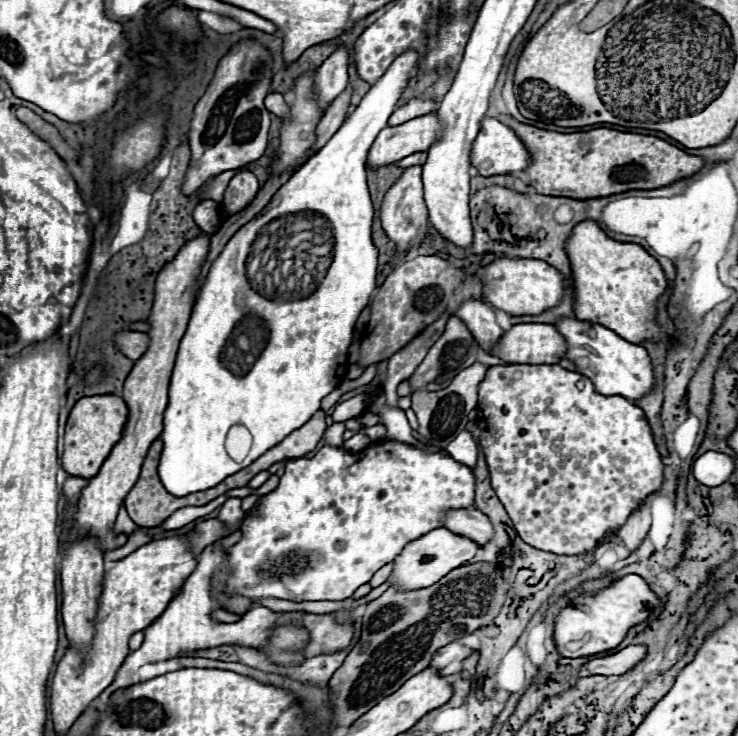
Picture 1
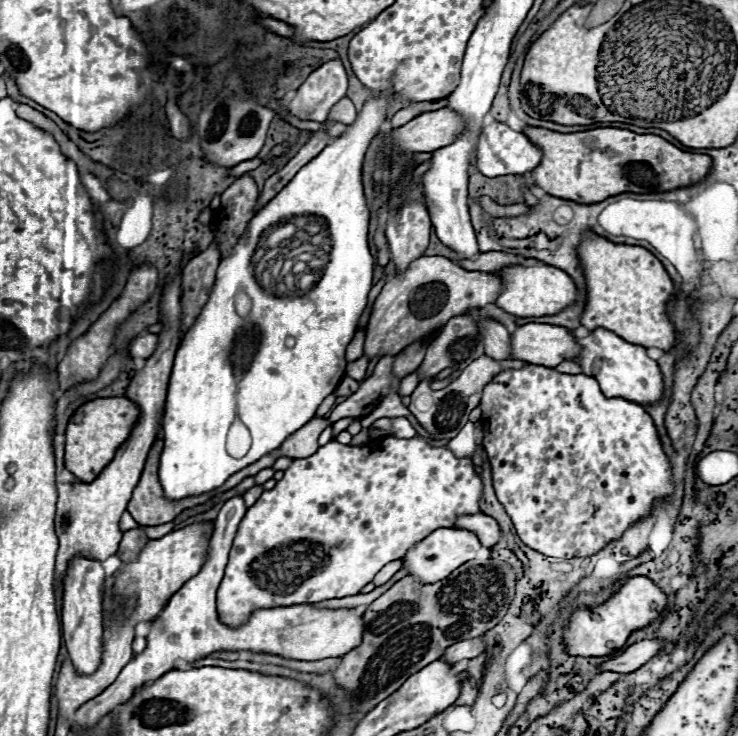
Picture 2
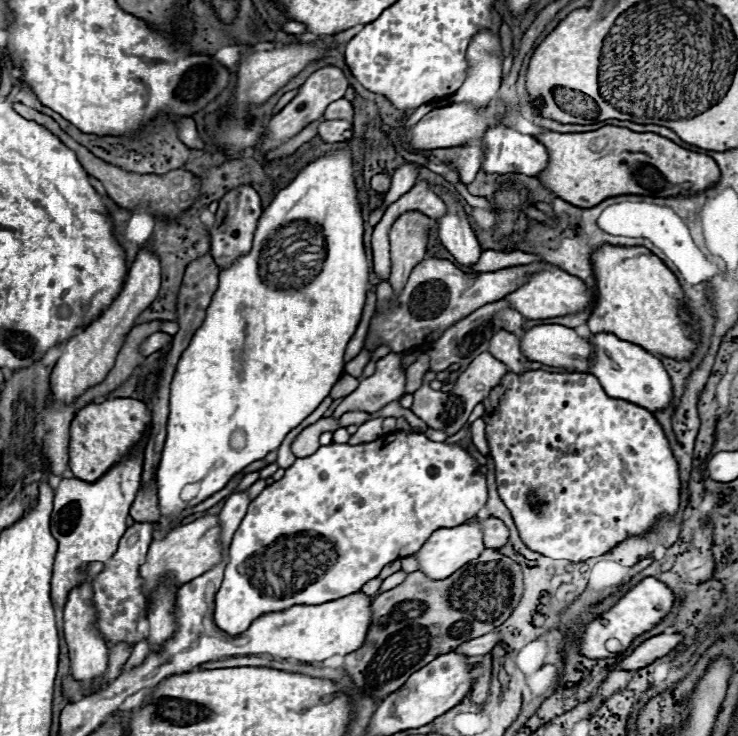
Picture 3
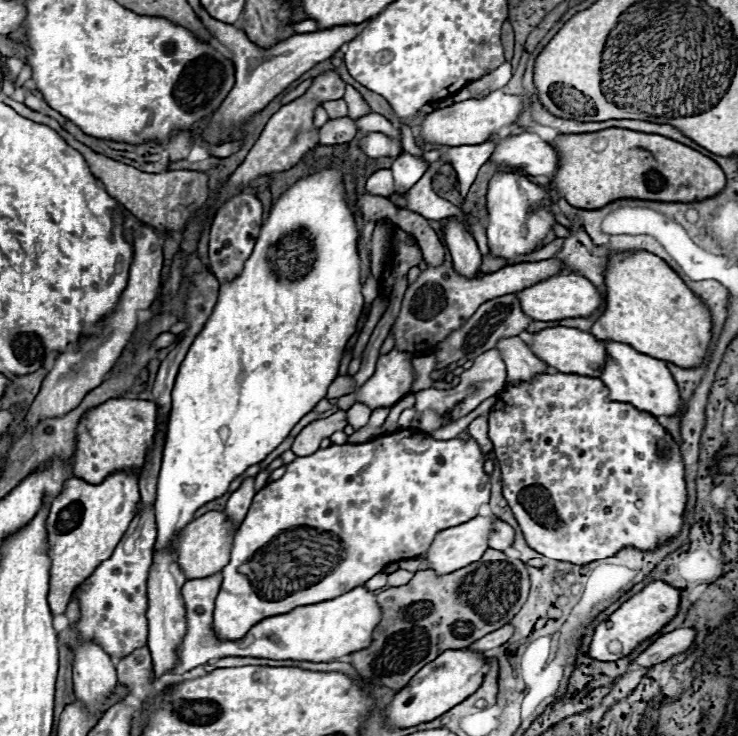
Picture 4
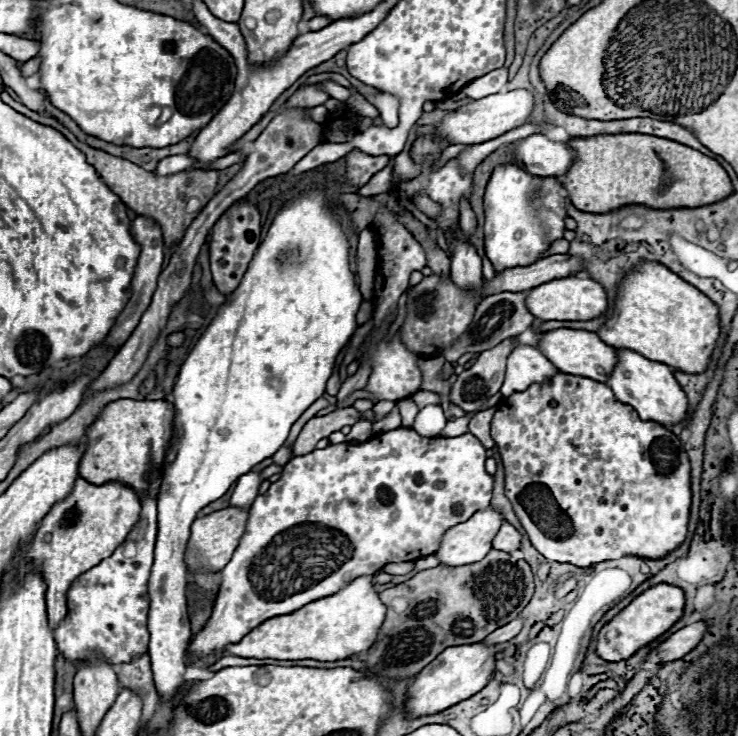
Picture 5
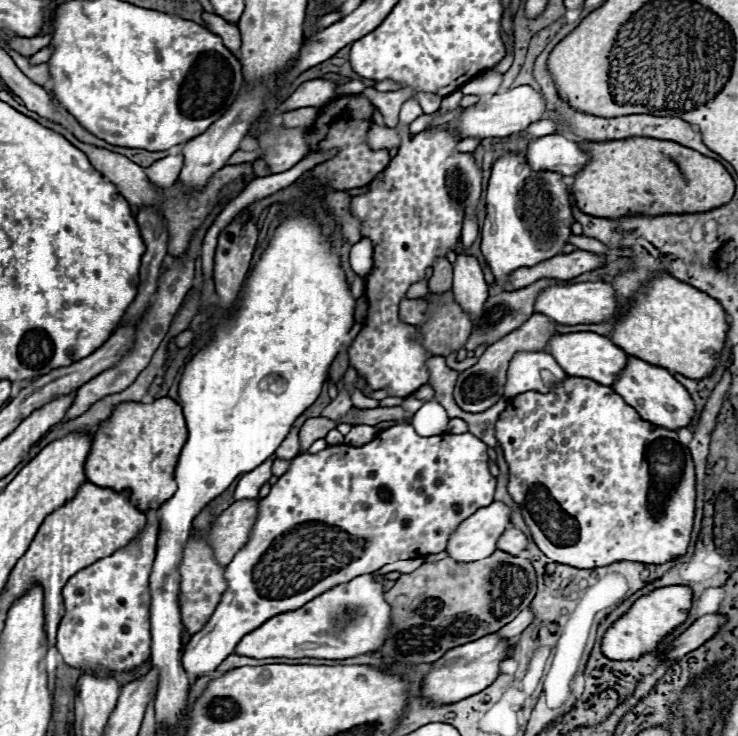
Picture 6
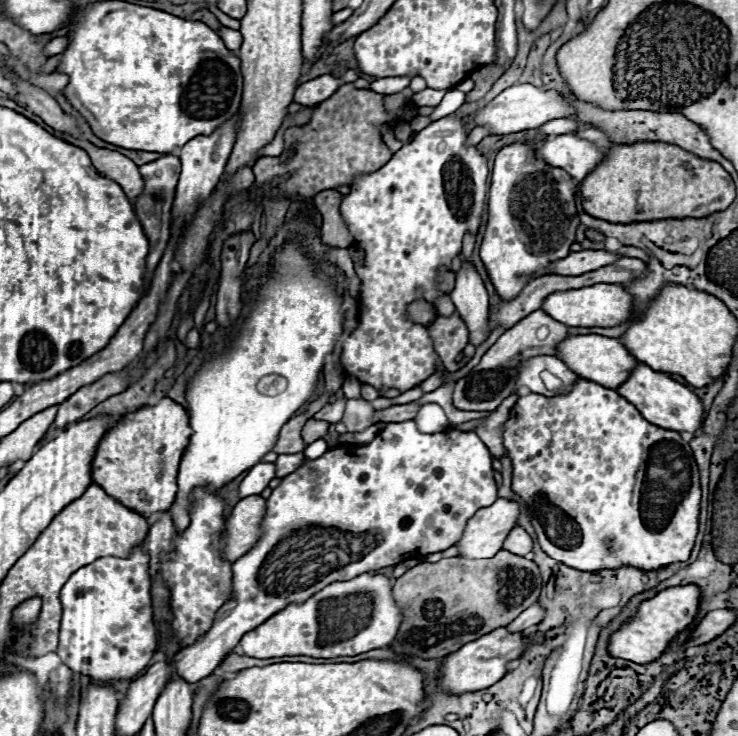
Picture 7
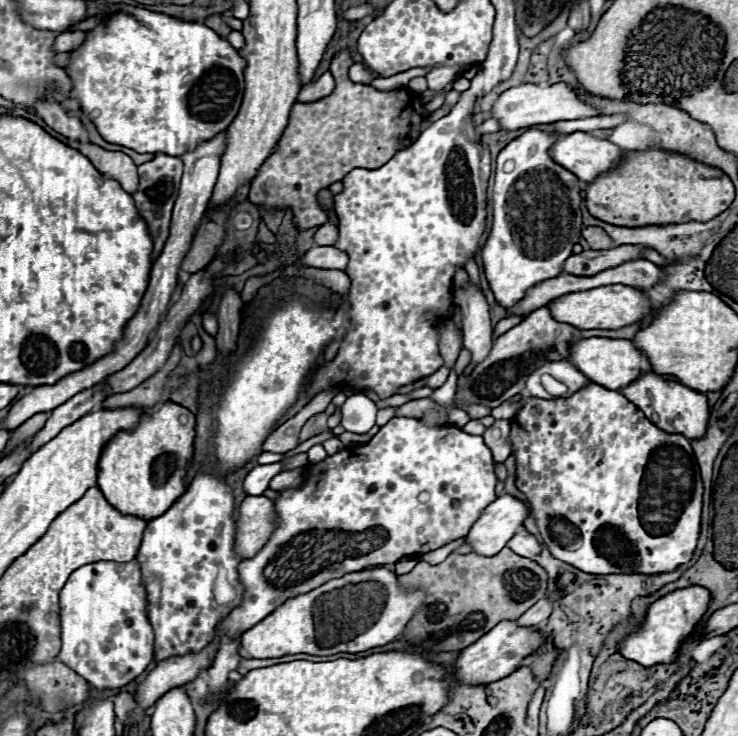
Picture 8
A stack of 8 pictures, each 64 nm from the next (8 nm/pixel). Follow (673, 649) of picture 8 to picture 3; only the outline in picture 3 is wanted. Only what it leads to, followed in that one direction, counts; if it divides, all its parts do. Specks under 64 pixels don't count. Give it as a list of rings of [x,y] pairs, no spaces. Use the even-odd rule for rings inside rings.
[[[644,578],[638,586],[630,588],[626,592],[626,596],[622,596],[616,606],[612,606],[608,612],[604,612],[602,618],[596,618],[596,620],[592,620],[584,626],[580,652],[588,658],[594,658],[594,660],[616,658],[618,654],[606,650],[608,640],[616,638],[616,640],[620,640],[622,648],[628,650],[628,646],[634,642],[634,638],[638,638],[640,634],[652,630],[672,610],[672,604],[674,604],[674,594],[666,584],[658,582],[656,578]]]

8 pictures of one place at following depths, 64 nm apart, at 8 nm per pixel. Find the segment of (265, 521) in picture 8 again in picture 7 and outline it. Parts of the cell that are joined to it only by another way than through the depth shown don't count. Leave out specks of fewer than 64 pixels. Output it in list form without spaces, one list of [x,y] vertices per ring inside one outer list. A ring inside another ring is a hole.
[[[262,496],[242,498],[234,506],[232,514],[226,518],[226,560],[238,560],[260,540],[260,520],[264,520],[264,512],[266,500]]]

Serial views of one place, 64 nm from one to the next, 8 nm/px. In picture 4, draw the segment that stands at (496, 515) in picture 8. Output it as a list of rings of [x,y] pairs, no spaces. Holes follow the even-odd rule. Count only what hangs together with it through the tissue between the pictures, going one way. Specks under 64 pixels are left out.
[[[476,516],[438,532],[424,558],[432,562],[432,570],[438,574],[450,574],[480,560],[488,550],[488,536],[496,520],[496,516]]]

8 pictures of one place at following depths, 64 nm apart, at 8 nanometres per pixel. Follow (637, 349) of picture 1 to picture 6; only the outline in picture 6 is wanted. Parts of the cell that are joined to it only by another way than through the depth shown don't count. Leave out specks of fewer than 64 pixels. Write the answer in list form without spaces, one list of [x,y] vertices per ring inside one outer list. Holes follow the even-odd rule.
[[[628,356],[628,366],[620,372],[620,378],[614,382],[612,388],[644,420],[648,420],[656,426],[662,426],[668,430],[680,430],[680,428],[688,428],[696,416],[696,404],[690,398],[688,390],[678,380],[674,380],[674,376],[666,368],[652,366],[640,358]]]

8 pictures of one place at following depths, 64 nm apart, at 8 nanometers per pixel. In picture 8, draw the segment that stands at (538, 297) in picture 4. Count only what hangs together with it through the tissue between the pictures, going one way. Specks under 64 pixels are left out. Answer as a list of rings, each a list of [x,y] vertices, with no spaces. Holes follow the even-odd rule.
[[[610,284],[610,286],[600,286],[584,292],[570,292],[564,294],[548,304],[552,310],[552,316],[560,322],[572,324],[582,330],[618,330],[630,324],[642,322],[650,314],[650,300],[644,296],[642,290],[624,286],[624,284]]]

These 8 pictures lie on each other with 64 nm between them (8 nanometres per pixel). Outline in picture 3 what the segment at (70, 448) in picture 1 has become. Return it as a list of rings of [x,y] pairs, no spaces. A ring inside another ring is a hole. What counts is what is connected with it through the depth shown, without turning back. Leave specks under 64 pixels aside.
[[[114,398],[82,408],[70,426],[70,470],[84,482],[100,480],[114,464],[124,460],[150,428],[152,410],[134,398]]]

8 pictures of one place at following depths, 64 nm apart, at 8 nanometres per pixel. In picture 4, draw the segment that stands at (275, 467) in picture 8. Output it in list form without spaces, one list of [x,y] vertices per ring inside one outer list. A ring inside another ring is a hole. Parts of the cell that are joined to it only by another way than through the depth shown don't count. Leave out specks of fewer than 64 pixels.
[[[244,478],[242,484],[240,484],[240,488],[230,494],[230,500],[228,500],[224,512],[228,514],[228,518],[234,524],[242,522],[242,518],[246,516],[250,504],[252,504],[254,494],[256,494],[256,490],[254,490],[254,478]]]

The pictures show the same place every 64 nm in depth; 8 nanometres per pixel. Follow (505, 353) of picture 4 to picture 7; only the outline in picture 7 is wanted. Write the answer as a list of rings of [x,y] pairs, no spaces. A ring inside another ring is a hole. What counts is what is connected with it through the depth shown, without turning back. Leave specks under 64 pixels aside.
[[[536,356],[536,358],[530,358],[520,364],[518,376],[516,376],[516,388],[528,388],[532,394],[550,396],[550,392],[544,388],[542,380],[540,380],[542,370],[548,370],[556,378],[560,378],[566,384],[566,392],[572,390],[576,380],[580,380],[580,376],[576,376],[562,360],[558,360],[554,356]]]

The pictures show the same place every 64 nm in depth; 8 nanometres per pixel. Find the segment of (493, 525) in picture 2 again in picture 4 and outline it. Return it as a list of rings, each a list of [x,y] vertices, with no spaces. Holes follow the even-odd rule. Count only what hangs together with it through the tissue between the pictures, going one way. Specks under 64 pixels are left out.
[[[496,520],[494,530],[492,530],[490,538],[488,538],[488,544],[494,550],[506,550],[506,548],[510,548],[514,544],[514,536],[516,534],[514,534],[510,524],[504,524],[502,520]]]

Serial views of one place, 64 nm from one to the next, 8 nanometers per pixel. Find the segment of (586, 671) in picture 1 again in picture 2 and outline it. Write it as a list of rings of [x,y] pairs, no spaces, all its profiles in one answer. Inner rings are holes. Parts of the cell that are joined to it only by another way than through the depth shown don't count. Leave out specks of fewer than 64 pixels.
[[[658,638],[636,642],[630,648],[626,648],[620,656],[604,662],[600,666],[600,670],[602,672],[606,672],[606,670],[610,670],[610,672],[622,672],[622,674],[634,672],[640,666],[644,666],[652,656],[656,656],[664,646],[666,646],[666,642],[664,640],[658,640]]]

